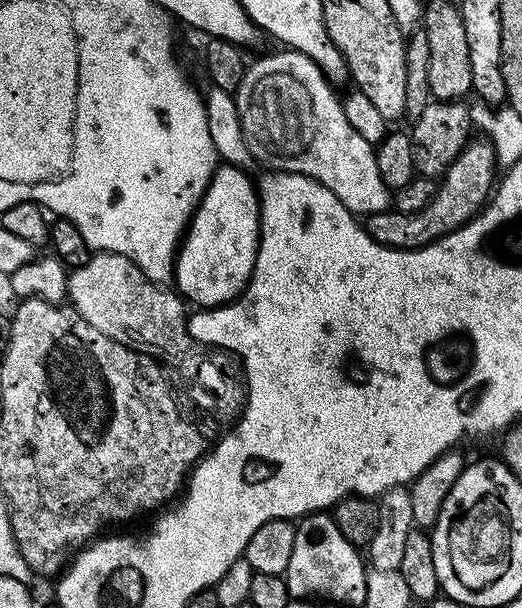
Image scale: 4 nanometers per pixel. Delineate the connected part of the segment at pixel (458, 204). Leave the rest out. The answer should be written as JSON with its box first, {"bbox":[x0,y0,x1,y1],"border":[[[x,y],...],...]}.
{"bbox":[365,139,497,249],"border":[[[487,139],[475,140],[468,140],[467,146],[447,168],[438,182],[433,199],[424,209],[416,213],[384,211],[370,214],[365,221],[367,234],[390,249],[420,249],[440,241],[442,237],[457,231],[466,221],[471,220],[486,206],[497,181],[494,147]]]}

